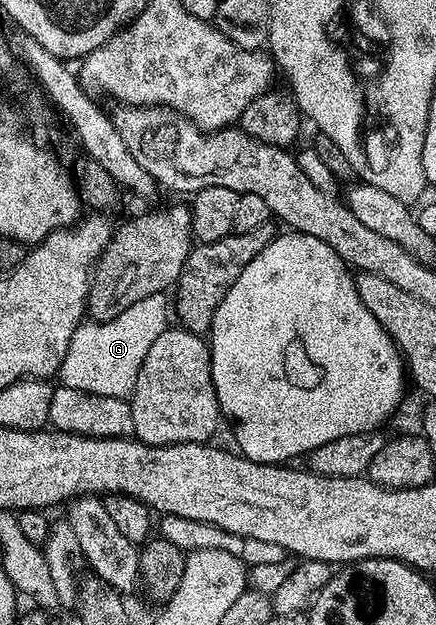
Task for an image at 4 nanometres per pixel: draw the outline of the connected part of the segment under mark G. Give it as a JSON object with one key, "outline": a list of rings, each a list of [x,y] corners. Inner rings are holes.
{"outline":[[[156,293],[147,299],[139,299],[135,307],[127,307],[127,311],[115,315],[115,319],[89,319],[78,325],[61,364],[60,384],[96,396],[128,398],[137,382],[139,367],[143,367],[147,351],[151,351],[151,343],[155,343],[170,324],[171,301],[167,298],[165,293]]]}

